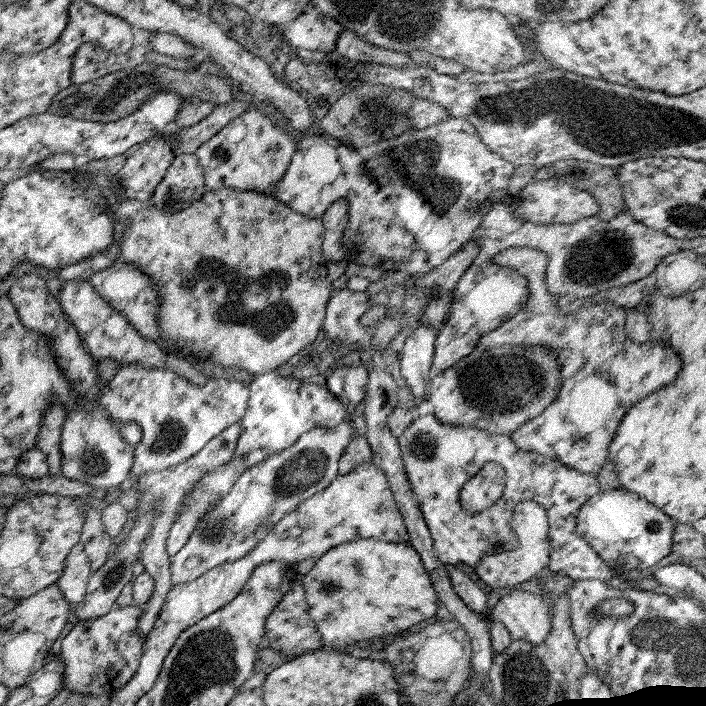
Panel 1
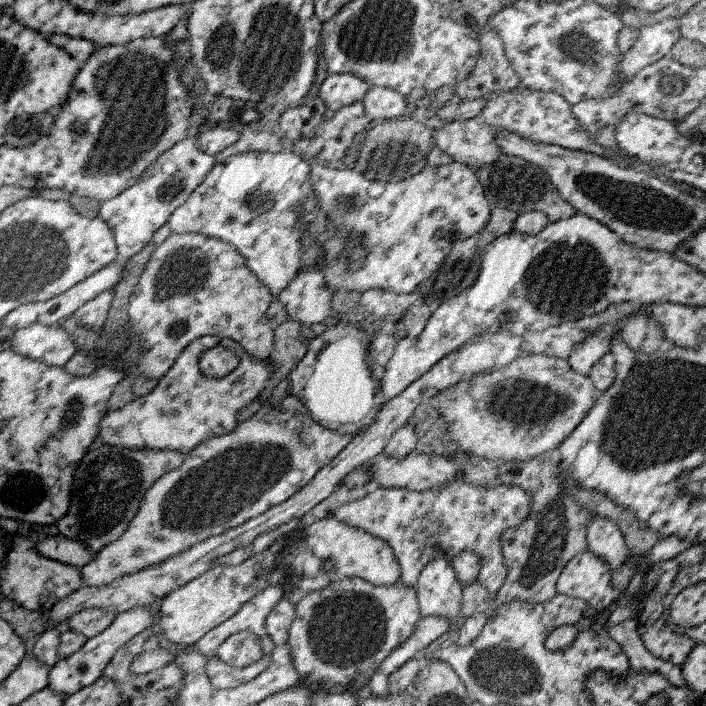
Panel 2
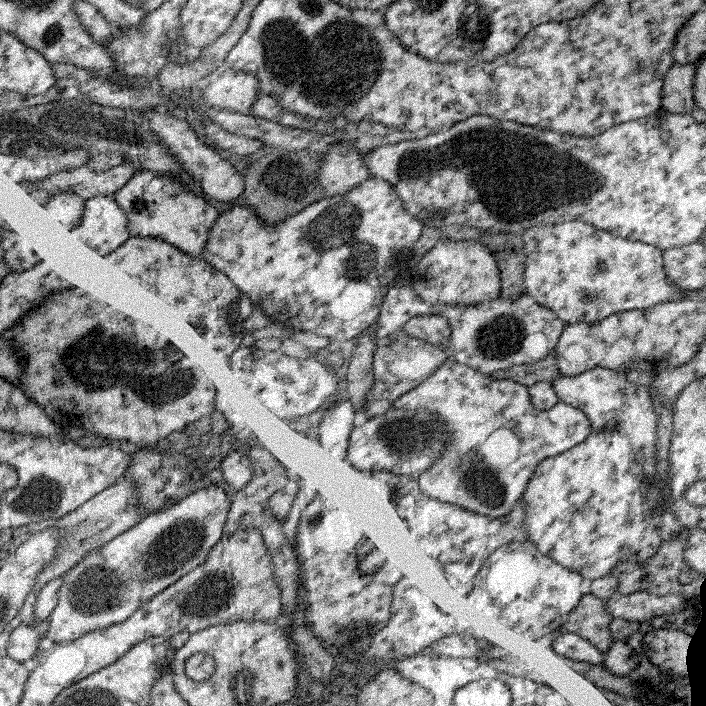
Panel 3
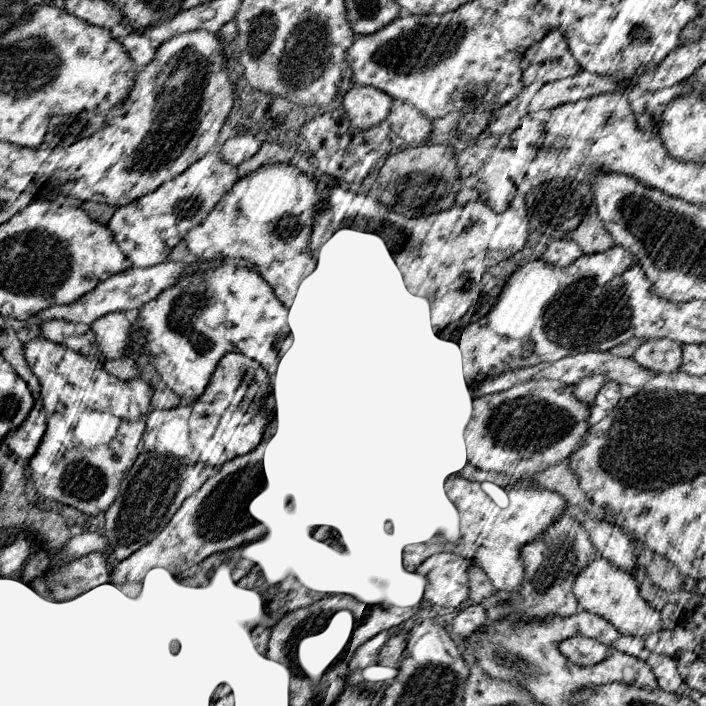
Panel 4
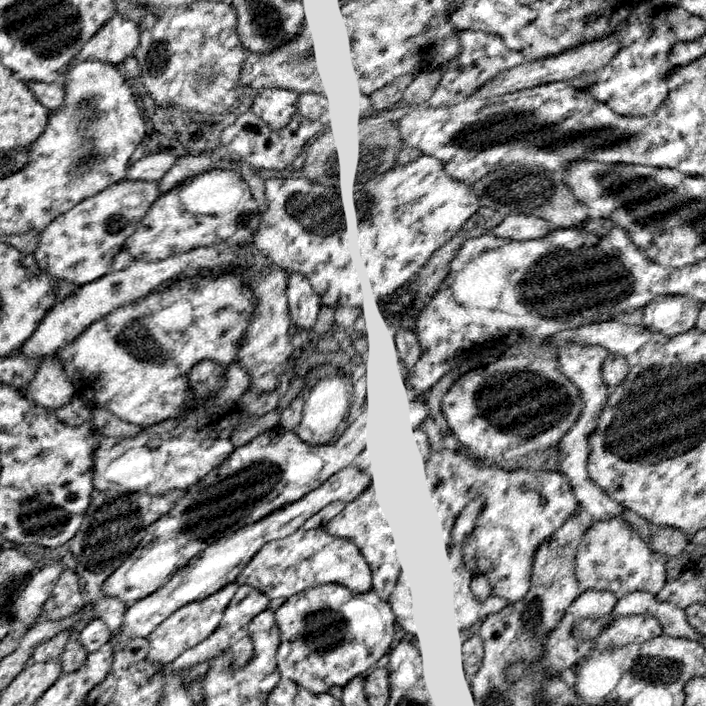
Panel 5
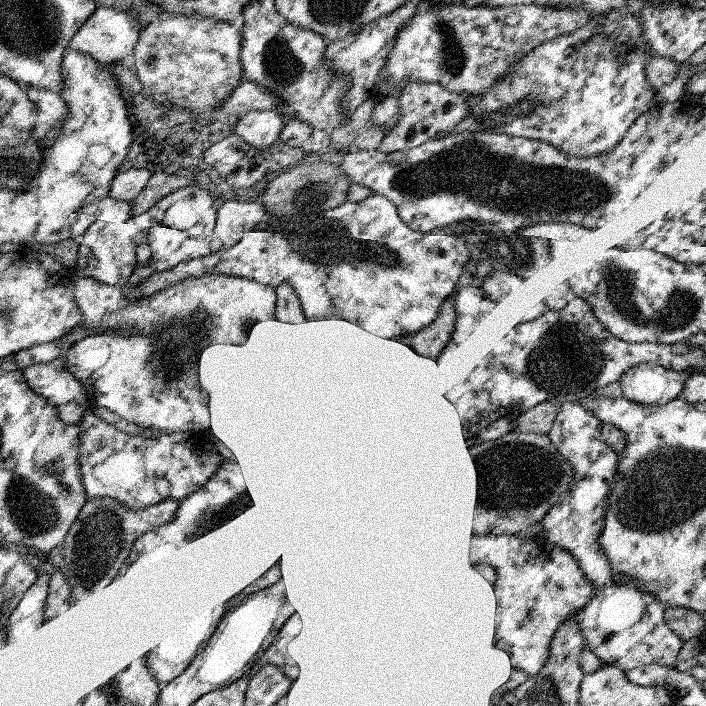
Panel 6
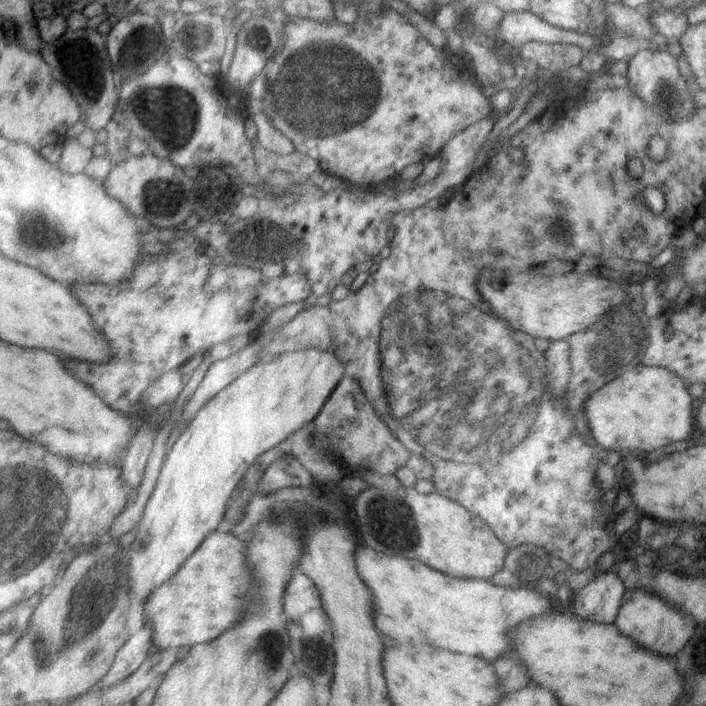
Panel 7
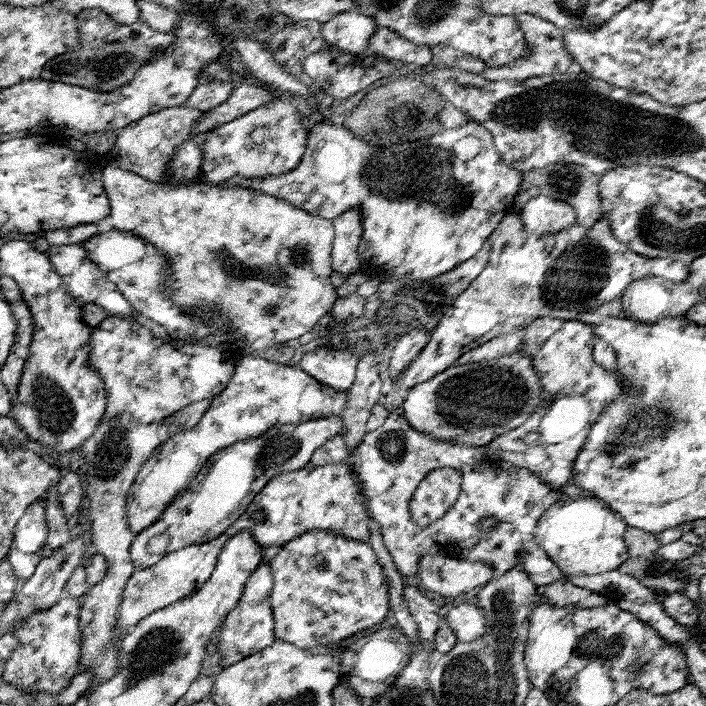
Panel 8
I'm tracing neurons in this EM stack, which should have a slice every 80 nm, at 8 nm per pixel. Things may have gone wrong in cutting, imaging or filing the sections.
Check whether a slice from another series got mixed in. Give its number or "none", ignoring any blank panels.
7

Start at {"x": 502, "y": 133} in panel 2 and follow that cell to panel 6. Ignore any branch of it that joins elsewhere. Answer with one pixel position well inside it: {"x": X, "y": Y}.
{"x": 638, "y": 295}

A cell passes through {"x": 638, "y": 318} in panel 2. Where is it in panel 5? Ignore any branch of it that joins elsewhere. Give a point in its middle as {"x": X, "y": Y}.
{"x": 673, "y": 315}

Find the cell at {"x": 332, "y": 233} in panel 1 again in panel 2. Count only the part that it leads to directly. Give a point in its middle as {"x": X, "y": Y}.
{"x": 307, "y": 299}

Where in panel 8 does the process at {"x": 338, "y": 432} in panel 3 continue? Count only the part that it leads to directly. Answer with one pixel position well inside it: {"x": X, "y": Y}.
{"x": 408, "y": 347}

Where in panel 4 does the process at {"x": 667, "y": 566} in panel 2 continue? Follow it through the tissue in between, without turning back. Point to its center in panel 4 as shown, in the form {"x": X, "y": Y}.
{"x": 700, "y": 677}

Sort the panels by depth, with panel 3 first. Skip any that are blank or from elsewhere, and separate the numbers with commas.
3, 1, 8, 6, 5, 4, 2

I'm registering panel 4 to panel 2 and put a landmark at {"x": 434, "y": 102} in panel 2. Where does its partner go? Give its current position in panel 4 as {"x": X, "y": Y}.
{"x": 478, "y": 131}

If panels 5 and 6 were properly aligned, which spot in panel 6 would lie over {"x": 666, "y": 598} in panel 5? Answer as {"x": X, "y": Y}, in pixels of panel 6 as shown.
{"x": 681, "y": 672}

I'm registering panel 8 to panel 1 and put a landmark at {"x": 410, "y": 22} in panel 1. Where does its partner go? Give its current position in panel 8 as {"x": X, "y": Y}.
{"x": 435, "y": 21}

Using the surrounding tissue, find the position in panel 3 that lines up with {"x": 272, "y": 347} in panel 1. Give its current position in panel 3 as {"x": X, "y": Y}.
{"x": 164, "y": 414}

